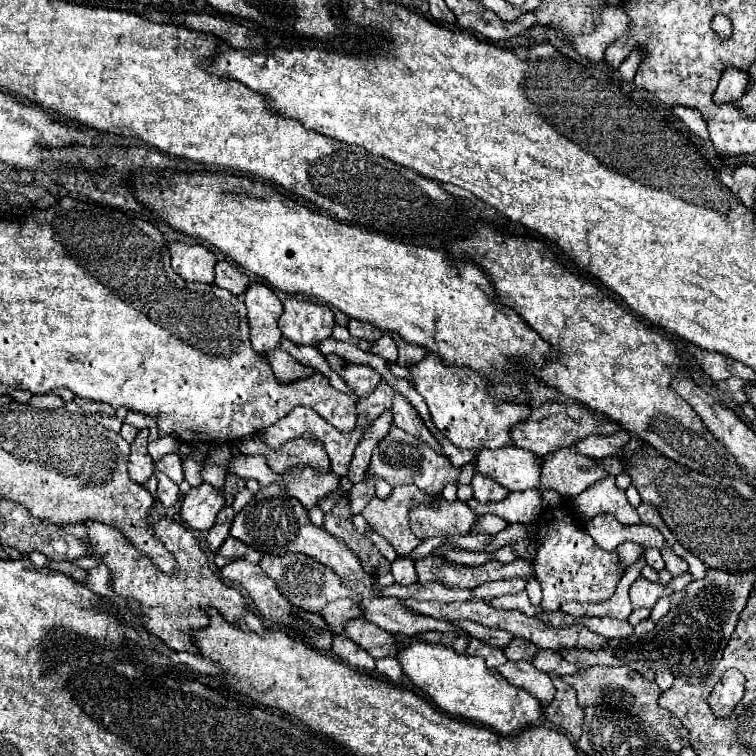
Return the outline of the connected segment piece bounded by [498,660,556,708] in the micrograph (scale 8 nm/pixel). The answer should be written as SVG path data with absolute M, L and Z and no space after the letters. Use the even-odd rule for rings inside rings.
M508 660L506 664L502 664L498 668L498 672L516 688L524 688L526 692L530 692L532 696L536 696L540 700L540 706L546 708L552 698L554 698L554 684L550 680L550 676L546 676L544 672L536 670L534 666L530 666L530 662L522 660L522 662L512 662Z

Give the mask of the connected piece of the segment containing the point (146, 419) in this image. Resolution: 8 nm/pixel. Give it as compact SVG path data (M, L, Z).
M128 412L128 416L126 416L126 422L128 422L128 424L132 424L132 426L136 426L138 430L142 430L142 428L148 428L148 430L150 430L150 436L148 436L148 440L150 440L150 442L160 438L156 420L154 420L154 418L150 418L150 416L146 416L146 414L140 414L140 412Z

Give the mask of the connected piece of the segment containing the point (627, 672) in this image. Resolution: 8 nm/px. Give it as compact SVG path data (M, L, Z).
M592 666L592 668L580 668L580 672L564 676L566 684L570 684L576 694L578 694L578 704L582 708L586 706L604 706L604 708L614 708L614 710L624 710L630 712L634 716L640 716L644 722L648 722L658 734L662 734L672 752L680 752L684 746L688 746L688 732L686 728L682 728L682 722L670 712L658 706L658 694L660 688L656 682L650 682L646 678L642 678L638 672L620 666L620 668L612 668L612 666Z

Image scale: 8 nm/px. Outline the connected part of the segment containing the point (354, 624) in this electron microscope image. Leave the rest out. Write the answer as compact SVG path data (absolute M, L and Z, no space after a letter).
M364 618L348 620L344 624L344 634L350 640L354 640L358 646L366 648L366 652L370 652L372 658L396 656L396 650L398 650L396 638Z

